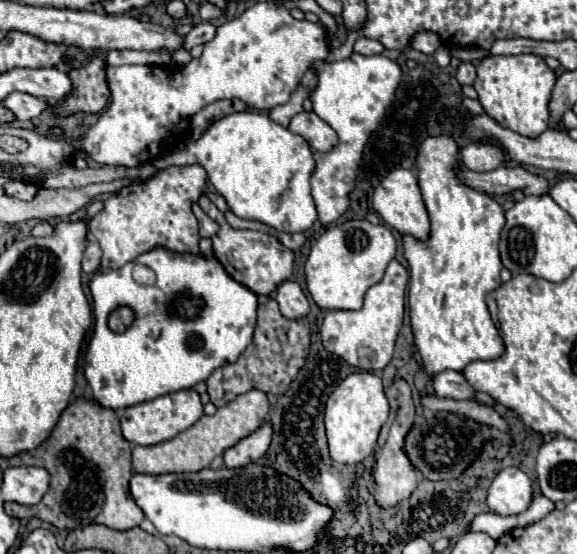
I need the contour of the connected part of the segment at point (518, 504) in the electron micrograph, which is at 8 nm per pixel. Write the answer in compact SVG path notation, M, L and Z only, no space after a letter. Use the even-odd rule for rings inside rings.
M517 467L503 469L491 483L487 505L497 515L519 515L531 505L531 479Z

